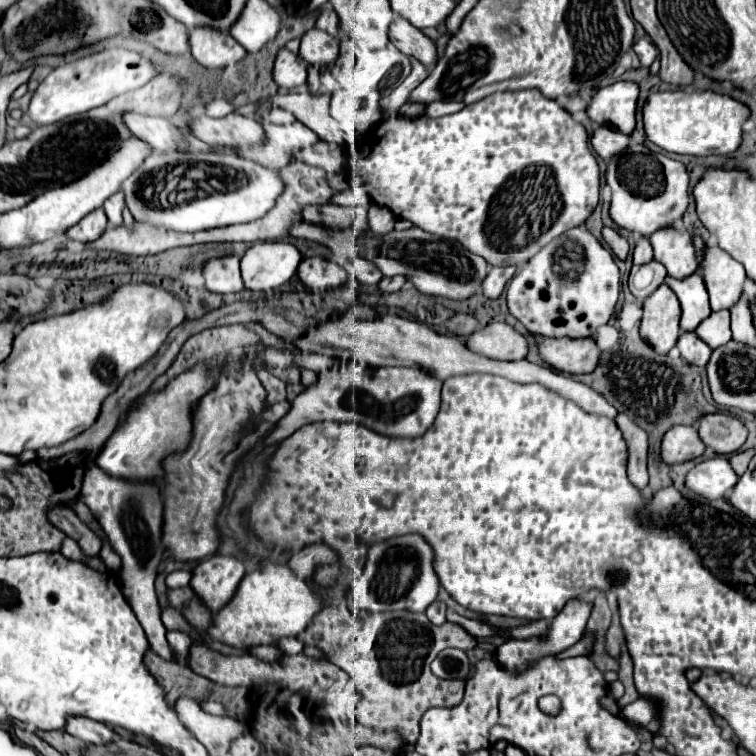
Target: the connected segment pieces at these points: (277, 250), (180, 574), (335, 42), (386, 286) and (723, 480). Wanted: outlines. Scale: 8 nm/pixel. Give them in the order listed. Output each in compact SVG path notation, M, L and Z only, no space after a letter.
M256 242L240 258L244 286L254 292L270 292L286 284L300 264L296 246L286 242Z
M176 570L166 576L168 588L184 588L184 586L188 586L188 582L190 582L190 572L186 572L186 570Z
M318 28L304 34L300 44L300 56L308 66L320 70L322 66L332 64L338 58L338 54L340 54L340 38L334 38Z
M396 276L396 278L382 278L382 282L380 282L380 290L382 292L396 292L396 290L400 290L402 286L404 286L404 278L402 276Z
M726 456L700 462L686 476L686 486L706 500L728 500L738 482L738 474L732 470Z

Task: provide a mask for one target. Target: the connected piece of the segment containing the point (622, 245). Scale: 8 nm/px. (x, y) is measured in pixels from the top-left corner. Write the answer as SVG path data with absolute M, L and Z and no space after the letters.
M604 228L604 230L602 230L602 236L604 236L606 244L612 248L612 252L614 252L620 260L626 260L626 256L628 256L628 242L626 242L616 230L612 230L612 228Z

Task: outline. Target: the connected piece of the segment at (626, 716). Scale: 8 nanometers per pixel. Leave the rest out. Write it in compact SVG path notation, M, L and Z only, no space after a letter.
M638 698L636 702L624 706L618 716L628 722L628 724L634 724L638 728L656 732L658 730L658 724L656 724L656 704L650 702L648 698Z

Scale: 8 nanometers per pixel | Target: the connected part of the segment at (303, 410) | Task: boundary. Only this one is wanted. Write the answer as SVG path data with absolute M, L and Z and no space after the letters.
M348 360L336 366L336 370L322 370L318 380L294 398L290 412L282 418L282 422L276 422L270 434L266 434L264 446L278 444L300 426L320 420L358 422L386 436L418 438L432 426L438 414L440 390L442 382L432 378L432 374L420 374L420 370L404 370L404 366L364 368L356 360Z

